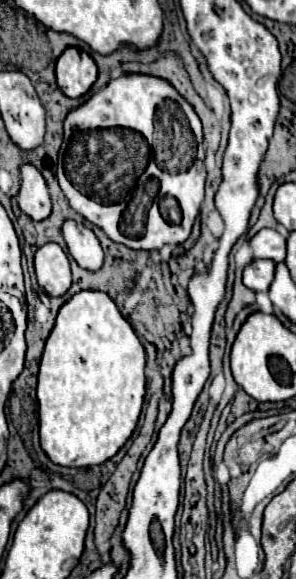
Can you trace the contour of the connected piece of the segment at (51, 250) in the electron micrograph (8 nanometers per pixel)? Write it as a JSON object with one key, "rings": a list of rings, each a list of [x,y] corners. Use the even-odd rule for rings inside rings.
{"rings":[[[45,243],[35,253],[35,275],[47,295],[63,295],[71,287],[71,269],[65,251],[57,243]]]}

